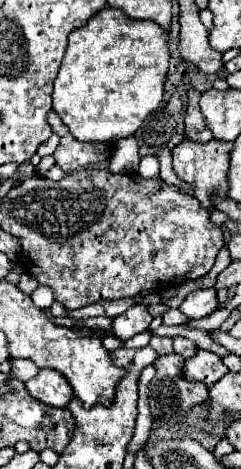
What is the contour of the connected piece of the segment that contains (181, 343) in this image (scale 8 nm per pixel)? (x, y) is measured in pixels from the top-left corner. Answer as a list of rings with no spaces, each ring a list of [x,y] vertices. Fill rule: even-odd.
[[[174,337],[174,351],[178,355],[182,355],[184,359],[190,359],[198,351],[198,347],[194,341],[190,341],[186,337]]]

